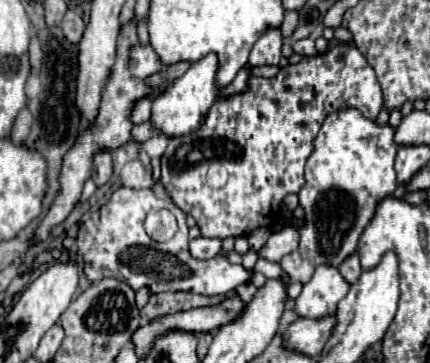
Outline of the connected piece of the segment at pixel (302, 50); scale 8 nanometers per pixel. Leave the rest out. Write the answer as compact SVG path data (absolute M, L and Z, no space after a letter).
M304 38L304 40L294 42L294 52L300 56L314 56L316 48L314 48L314 42L310 38Z

